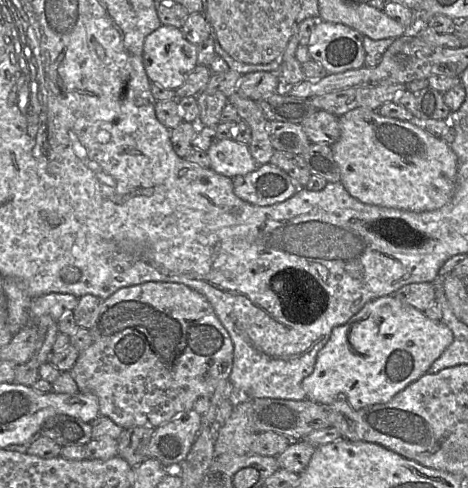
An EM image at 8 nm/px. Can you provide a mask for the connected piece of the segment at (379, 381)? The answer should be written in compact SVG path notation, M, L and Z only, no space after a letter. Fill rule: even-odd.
M386 295L366 303L346 323L333 328L327 343L318 352L313 372L302 381L308 400L330 405L344 399L354 410L388 402L411 382L427 373L431 364L452 343L452 331L433 321L413 306Z

